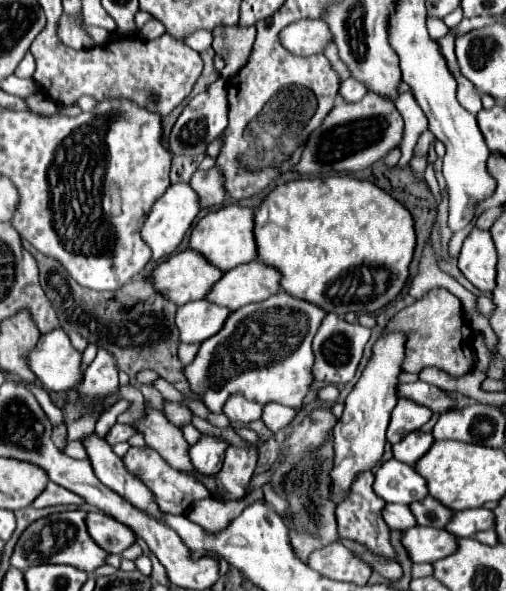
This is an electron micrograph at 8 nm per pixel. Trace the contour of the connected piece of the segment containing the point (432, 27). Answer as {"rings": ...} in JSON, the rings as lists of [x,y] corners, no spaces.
{"rings":[[[430,17],[430,19],[428,19],[428,33],[430,33],[430,37],[432,37],[434,41],[438,41],[440,37],[444,37],[444,35],[448,33],[448,27],[444,25],[442,19]]]}

